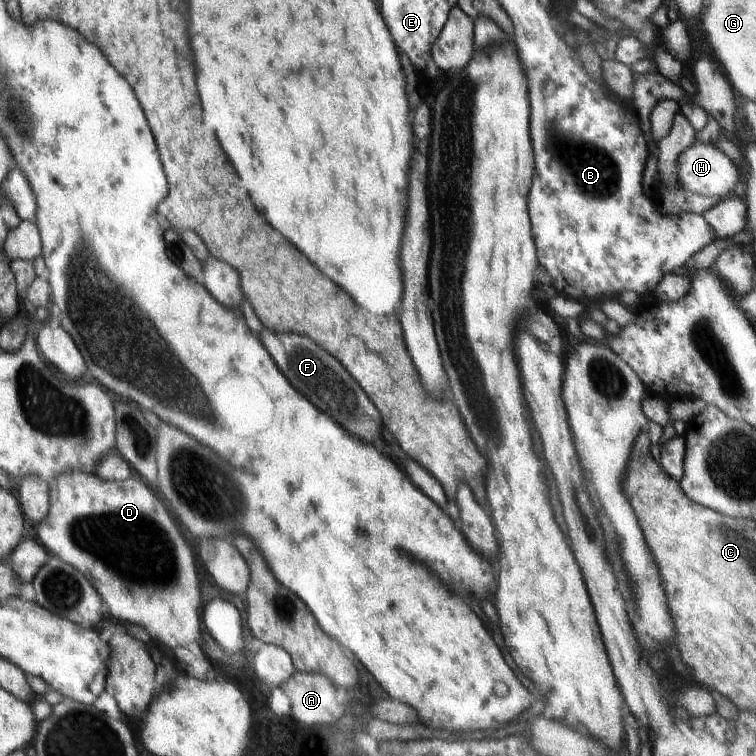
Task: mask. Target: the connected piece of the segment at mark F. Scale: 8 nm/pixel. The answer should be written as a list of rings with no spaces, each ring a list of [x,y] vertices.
[[[264,329],[260,332],[259,339],[276,363],[278,370],[294,388],[298,388],[308,400],[312,400],[316,408],[336,418],[336,422],[344,430],[350,430],[352,436],[362,438],[366,442],[374,442],[383,420],[380,420],[378,410],[368,400],[364,390],[358,386],[356,380],[346,372],[346,368],[334,356],[330,356],[322,346],[312,342],[310,338],[292,334],[292,332],[277,333]]]

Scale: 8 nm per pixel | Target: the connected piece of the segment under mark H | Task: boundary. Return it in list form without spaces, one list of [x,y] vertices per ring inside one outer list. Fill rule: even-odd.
[[[693,142],[679,154],[678,160],[676,160],[678,187],[701,196],[731,196],[740,180],[739,166],[732,161],[721,149],[712,144]]]

